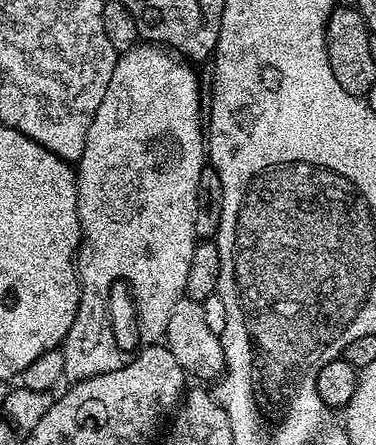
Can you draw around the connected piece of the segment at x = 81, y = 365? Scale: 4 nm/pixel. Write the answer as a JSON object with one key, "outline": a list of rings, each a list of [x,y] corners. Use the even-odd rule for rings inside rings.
{"outline":[[[138,43],[130,51],[119,54],[116,58],[114,75],[110,75],[110,87],[106,87],[106,96],[102,98],[102,103],[94,115],[94,123],[90,123],[90,131],[86,131],[86,147],[82,147],[82,155],[75,166],[78,219],[82,234],[78,254],[80,298],[74,323],[70,323],[70,331],[64,336],[62,346],[65,355],[63,375],[65,382],[75,383],[90,379],[94,375],[106,375],[106,371],[118,371],[118,367],[124,365],[126,354],[120,350],[120,345],[112,334],[112,321],[108,318],[108,296],[112,293],[112,284],[115,281],[129,281],[130,293],[186,293],[187,291],[187,276],[198,242],[194,231],[195,211],[198,210],[198,177],[206,166],[206,125],[202,117],[200,121],[200,81],[191,68],[195,69],[185,58],[155,43]]]}

